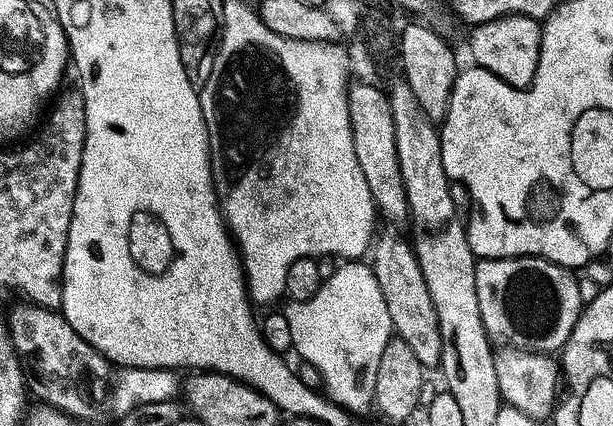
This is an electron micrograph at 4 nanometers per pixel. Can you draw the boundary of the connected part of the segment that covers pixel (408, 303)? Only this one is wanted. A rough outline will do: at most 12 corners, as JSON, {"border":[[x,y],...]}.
{"border":[[374,240],[394,334],[423,368],[443,362],[437,309],[414,246]]}

